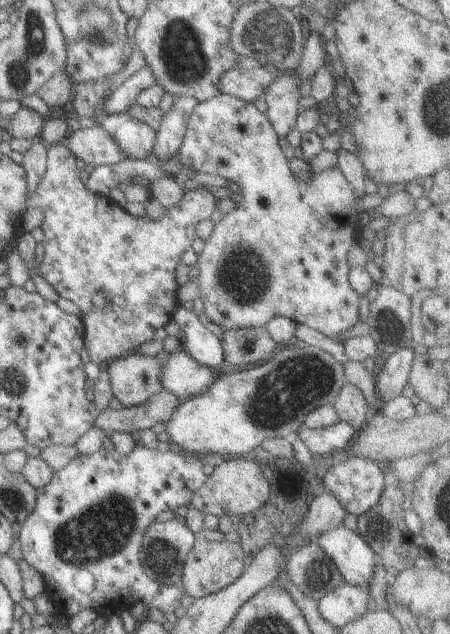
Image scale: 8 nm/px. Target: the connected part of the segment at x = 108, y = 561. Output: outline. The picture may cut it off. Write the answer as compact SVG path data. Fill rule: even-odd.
M138 443L125 455L102 447L93 454L75 454L63 468L53 471L47 484L34 490L33 510L23 520L16 535L21 545L22 560L41 574L44 593L61 608L59 612L63 616L72 616L89 608L97 616L107 618L112 613L128 611L135 602L143 602L163 614L173 613L180 606L184 591L179 584L163 584L143 573L138 562L139 544L145 528L155 521L160 512L173 512L179 506L188 504L205 480L199 456L180 447L148 449Z

